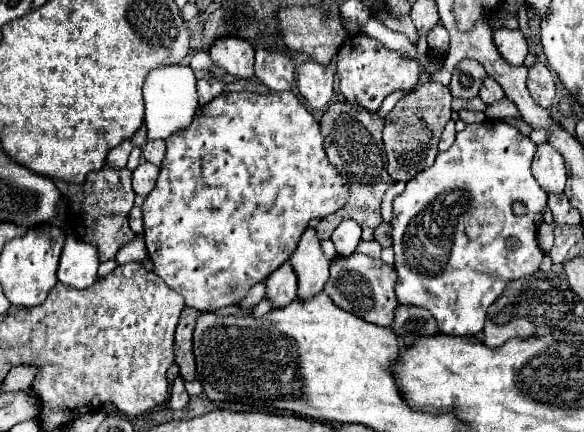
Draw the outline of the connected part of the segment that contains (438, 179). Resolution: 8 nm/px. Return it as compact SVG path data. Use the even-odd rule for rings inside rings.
M485 120L481 124L467 124L463 132L457 134L457 140L453 144L453 148L449 148L447 152L439 152L435 158L435 164L423 172L419 172L413 180L407 182L407 188L401 196L397 196L393 200L393 250L395 250L395 268L397 268L397 284L395 284L395 294L399 304L407 304L407 306L421 306L425 310L429 310L433 314L433 318L439 324L439 332L441 334L449 334L449 336L475 336L483 330L483 322L485 322L485 312L487 308L503 294L505 286L521 276L529 276L533 272L539 270L539 262L543 258L543 252L537 244L537 224L535 224L535 216L543 214L547 210L547 192L537 184L535 176L531 174L531 160L535 154L535 144L531 142L529 136L521 134L515 126L507 124L507 122L499 122L499 120ZM521 202L525 206L525 214L515 214L513 212L513 204Z

